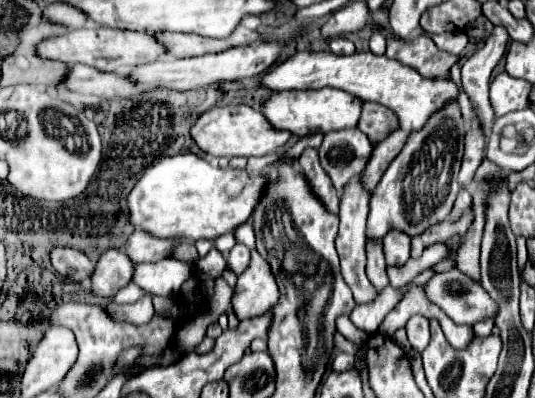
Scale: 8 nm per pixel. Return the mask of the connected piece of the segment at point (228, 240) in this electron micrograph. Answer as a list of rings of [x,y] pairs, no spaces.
[[[233,232],[223,234],[215,240],[215,247],[220,250],[224,256],[229,254],[230,250],[234,247],[235,244],[236,240],[233,236]]]

